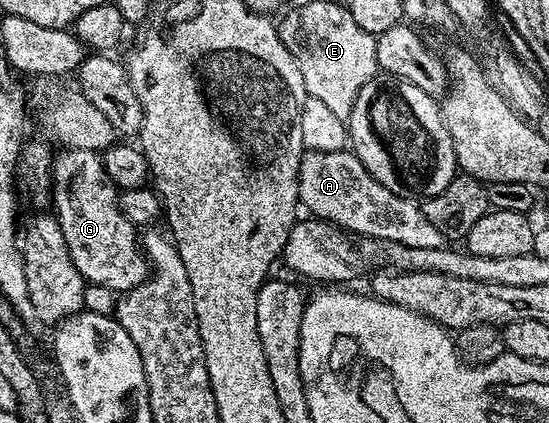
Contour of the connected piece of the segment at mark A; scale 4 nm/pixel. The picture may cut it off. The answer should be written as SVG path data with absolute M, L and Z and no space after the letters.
M343 150L341 152L311 152L307 151L301 157L298 166L298 198L303 209L313 214L317 219L327 221L347 233L355 232L358 238L369 240L387 240L388 242L400 242L400 246L420 246L421 248L441 248L444 237L432 222L422 213L419 201L414 198L397 196L392 194L360 162L353 151Z

